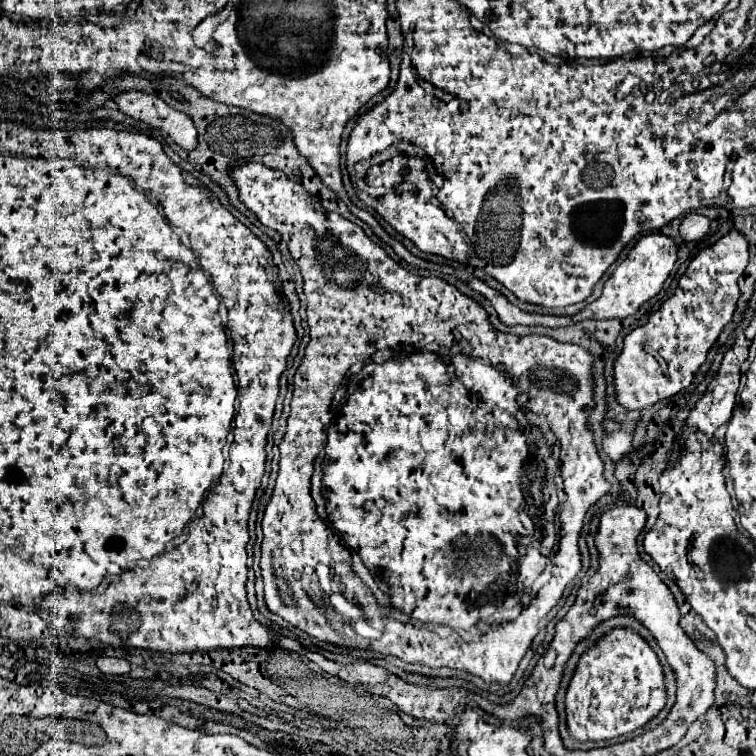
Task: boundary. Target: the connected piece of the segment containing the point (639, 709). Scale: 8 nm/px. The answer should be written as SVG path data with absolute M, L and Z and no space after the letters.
M613 629L579 659L567 689L567 725L579 741L613 739L643 727L665 707L663 669L655 651L631 629Z

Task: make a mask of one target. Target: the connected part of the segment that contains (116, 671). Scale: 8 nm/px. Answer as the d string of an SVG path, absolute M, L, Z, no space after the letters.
M99 657L97 659L97 667L107 673L107 675L125 675L129 673L129 663L125 659L117 659L117 657Z

